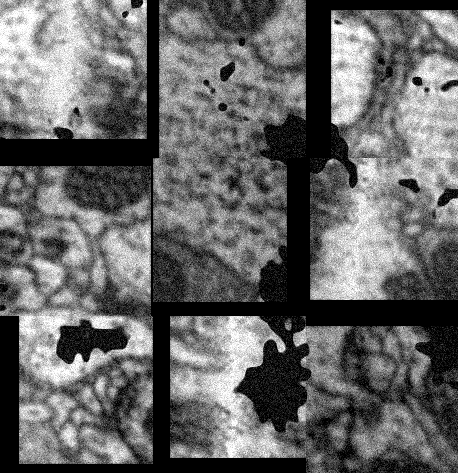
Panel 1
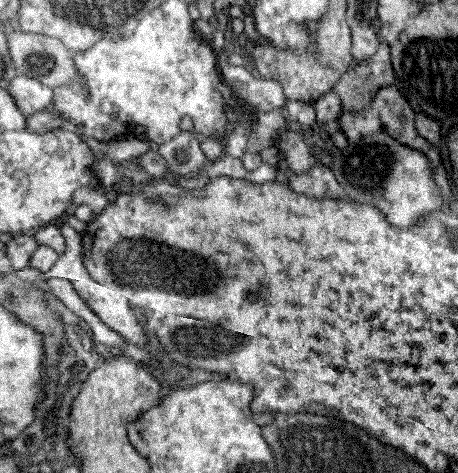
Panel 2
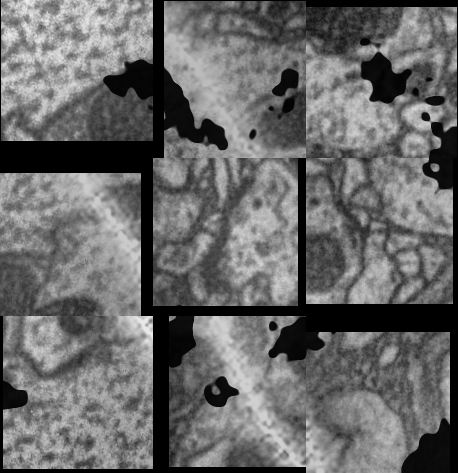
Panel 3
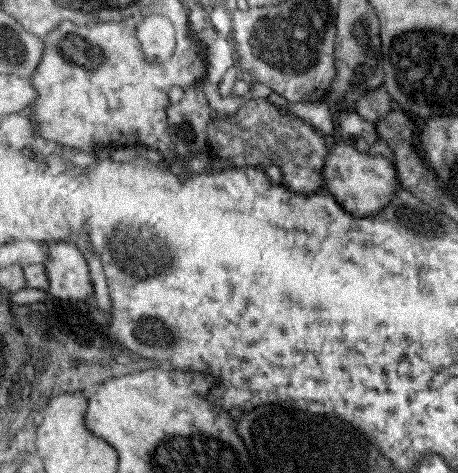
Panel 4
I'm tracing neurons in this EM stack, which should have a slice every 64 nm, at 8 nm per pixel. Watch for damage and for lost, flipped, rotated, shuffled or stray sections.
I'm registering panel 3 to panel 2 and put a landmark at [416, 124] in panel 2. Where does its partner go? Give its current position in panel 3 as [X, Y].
[191, 427]

